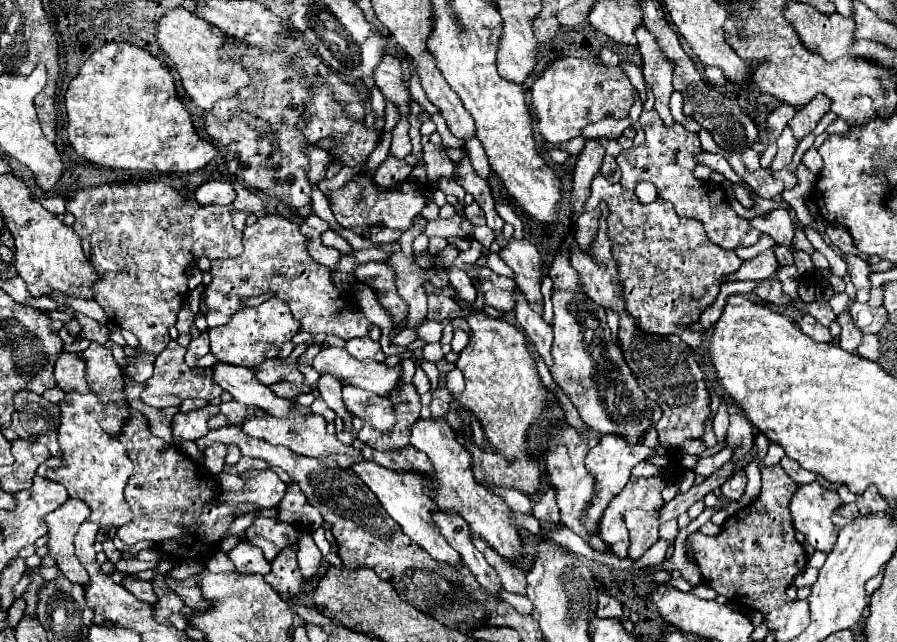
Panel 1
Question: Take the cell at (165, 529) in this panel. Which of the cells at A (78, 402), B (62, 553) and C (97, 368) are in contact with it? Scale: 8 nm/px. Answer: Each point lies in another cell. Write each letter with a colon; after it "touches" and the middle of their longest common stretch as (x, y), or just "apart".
A: touches (127, 482)
B: apart
C: touches (127, 422)

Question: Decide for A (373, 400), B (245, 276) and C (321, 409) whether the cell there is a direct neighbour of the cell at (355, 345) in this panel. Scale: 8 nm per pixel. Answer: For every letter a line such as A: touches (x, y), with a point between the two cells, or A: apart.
A: apart
B: touches (356, 337)
C: apart

